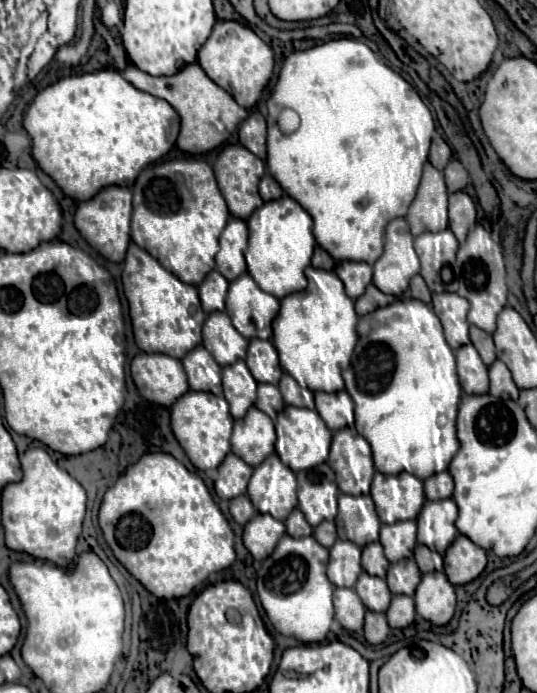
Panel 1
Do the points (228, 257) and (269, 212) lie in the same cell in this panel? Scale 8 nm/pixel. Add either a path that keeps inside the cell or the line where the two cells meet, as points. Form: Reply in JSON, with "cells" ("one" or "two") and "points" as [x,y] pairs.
{"cells":"two","points":[[246,220],[249,229],[249,241],[247,244],[247,249],[245,250],[247,272]]}

